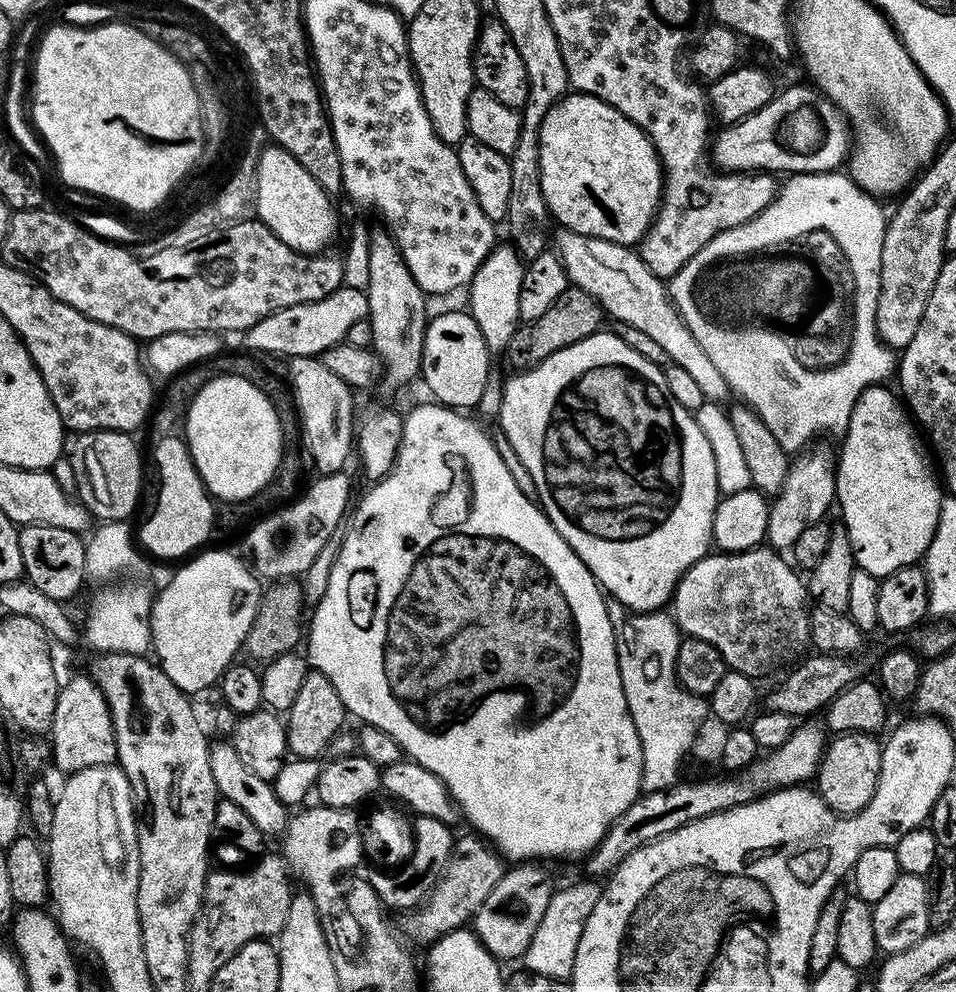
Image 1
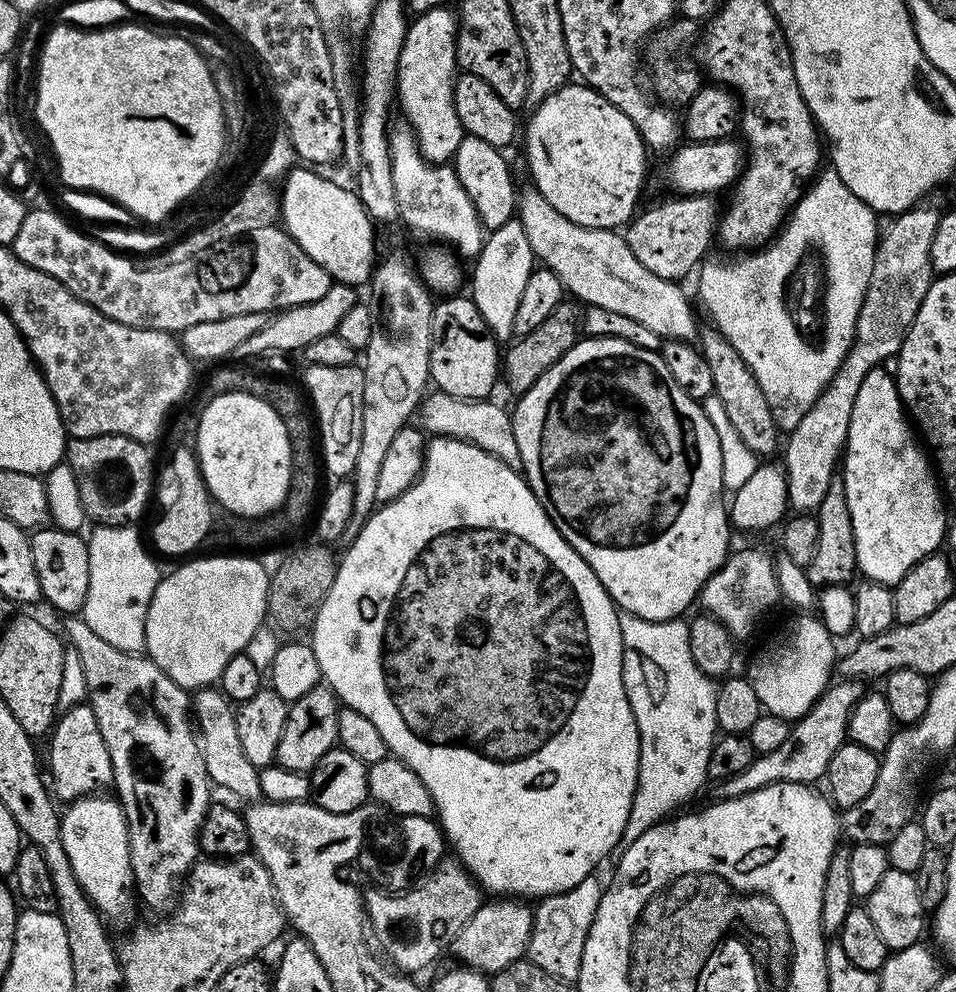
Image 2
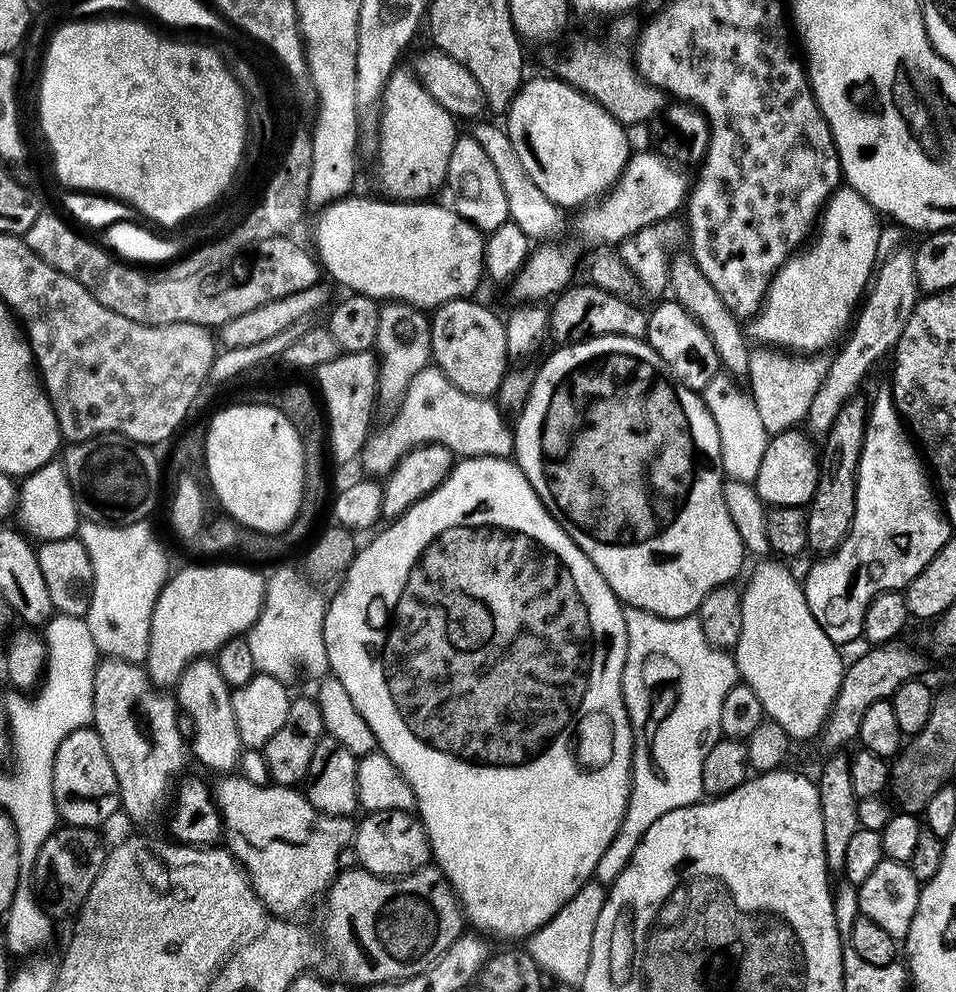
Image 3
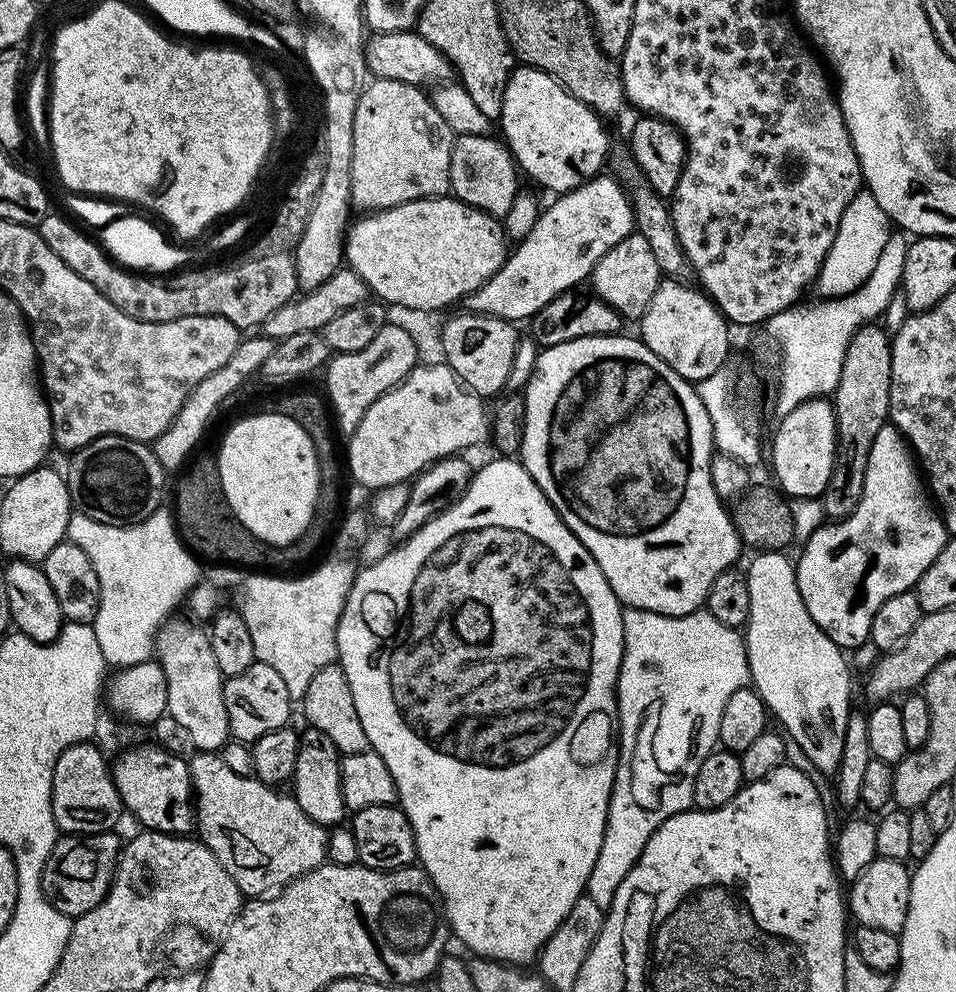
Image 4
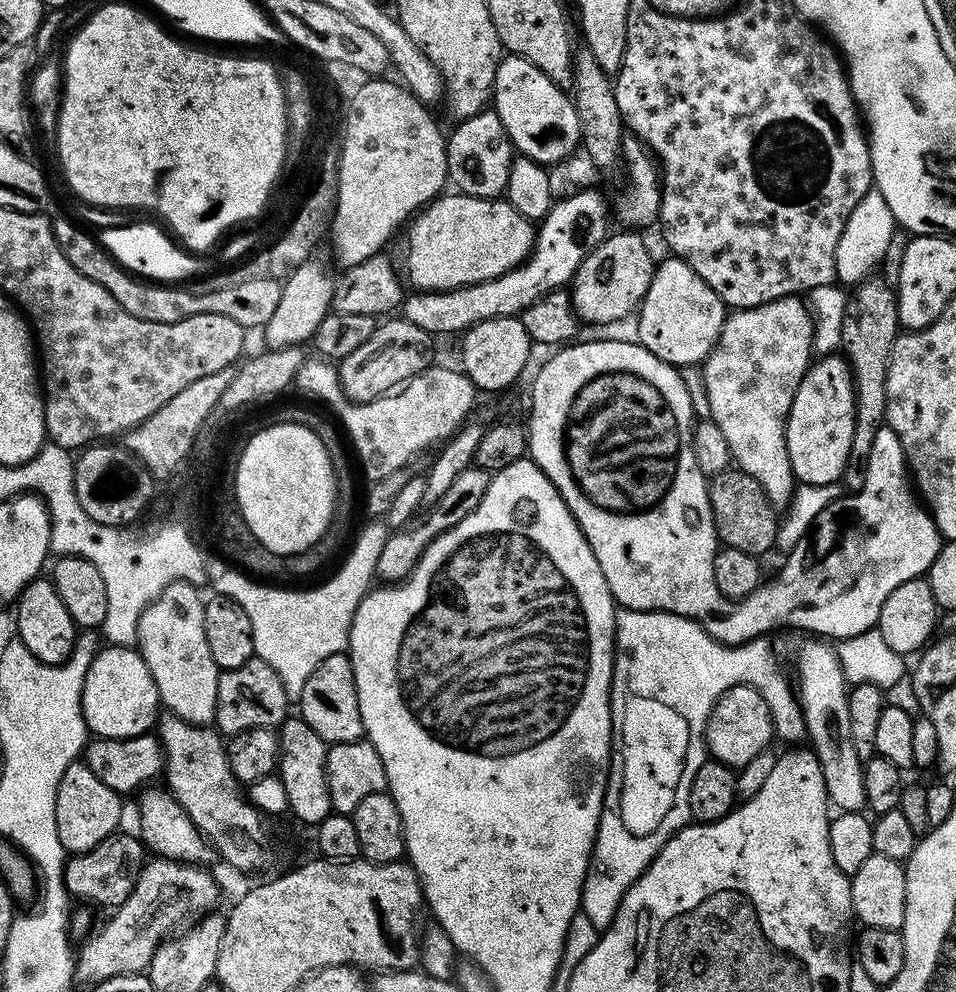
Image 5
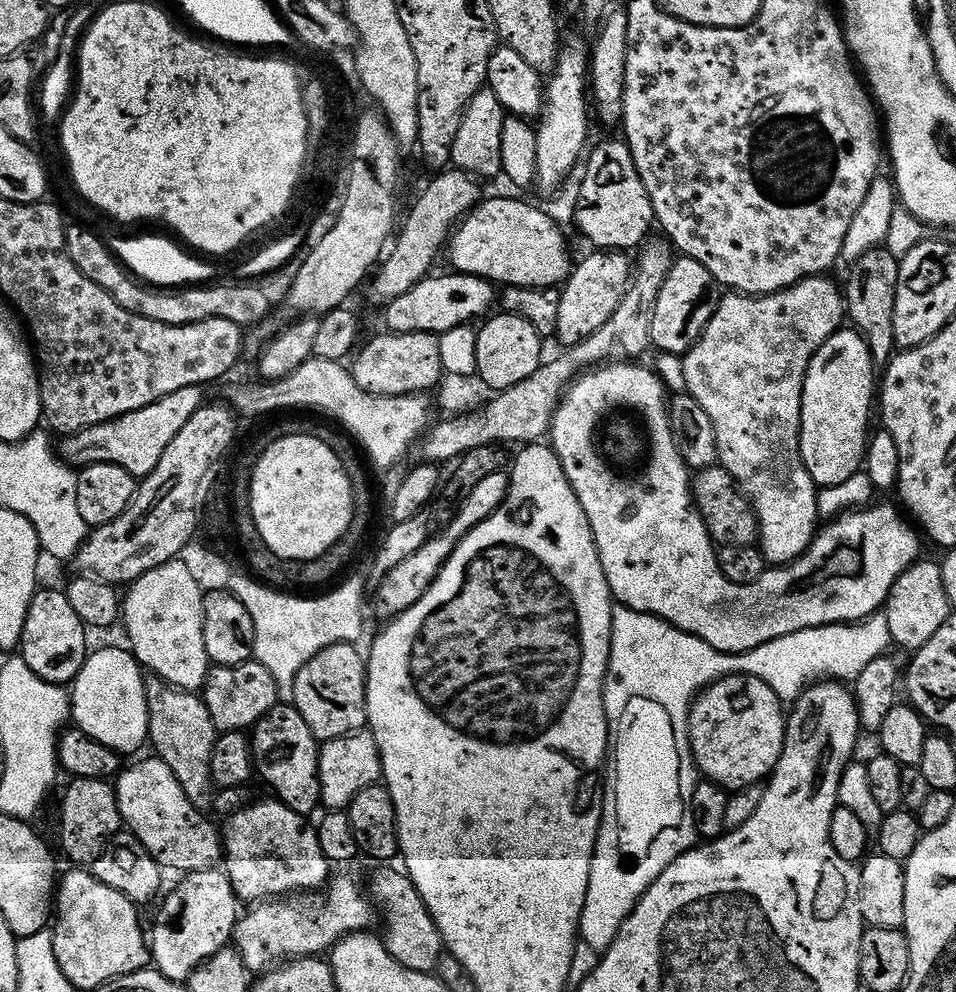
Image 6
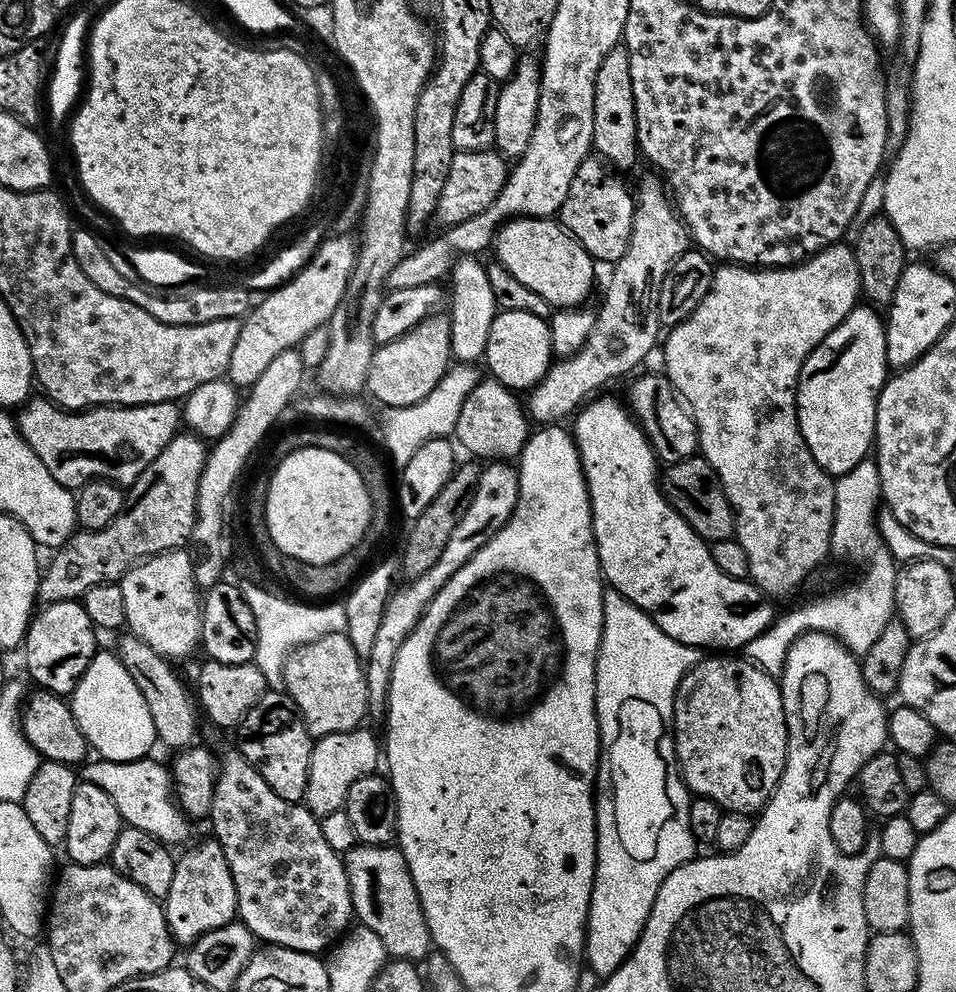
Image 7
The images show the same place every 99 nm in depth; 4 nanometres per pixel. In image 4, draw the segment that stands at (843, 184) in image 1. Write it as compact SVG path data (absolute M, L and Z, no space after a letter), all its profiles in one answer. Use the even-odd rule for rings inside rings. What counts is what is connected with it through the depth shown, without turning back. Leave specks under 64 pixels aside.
M861 190L842 214L834 246L830 246L830 254L826 254L826 262L814 285L815 291L820 291L819 295L827 298L848 295L858 290L873 273L874 266L885 249L886 240L893 231L886 210L878 206L878 198L874 198L870 191Z

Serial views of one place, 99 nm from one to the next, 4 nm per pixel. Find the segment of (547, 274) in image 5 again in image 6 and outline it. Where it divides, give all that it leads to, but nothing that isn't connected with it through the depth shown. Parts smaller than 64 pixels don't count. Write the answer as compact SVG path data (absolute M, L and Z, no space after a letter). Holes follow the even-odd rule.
M448 270L445 276L436 275L425 276L414 286L410 286L406 294L398 294L398 298L387 301L385 308L388 309L384 312L384 320L388 323L389 333L431 332L439 334L459 324L475 321L475 316L483 317L489 311L487 308L494 304L493 281L485 280L483 276L472 276L468 272L455 270Z

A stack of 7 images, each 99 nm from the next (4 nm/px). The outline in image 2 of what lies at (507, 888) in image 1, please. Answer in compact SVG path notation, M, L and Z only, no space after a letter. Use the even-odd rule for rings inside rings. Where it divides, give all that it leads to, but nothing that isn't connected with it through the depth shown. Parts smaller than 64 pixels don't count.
M492 898L489 901L489 904L488 901L481 903L474 918L470 918L470 922L458 930L450 949L451 955L456 955L463 967L476 969L483 974L506 970L510 962L525 959L531 940L534 913L520 898Z

